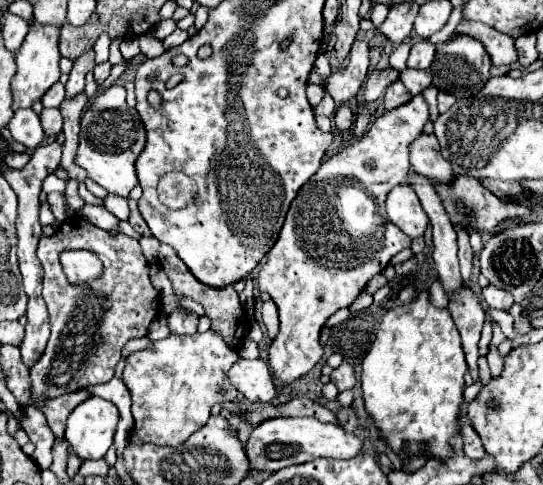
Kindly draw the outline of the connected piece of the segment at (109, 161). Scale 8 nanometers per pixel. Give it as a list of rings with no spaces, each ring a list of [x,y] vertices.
[[[114,84],[96,96],[96,100],[84,110],[78,138],[80,144],[76,152],[76,164],[88,172],[90,180],[106,188],[110,194],[128,198],[130,190],[138,184],[134,162],[144,150],[146,132],[138,112],[126,104],[124,86]]]

